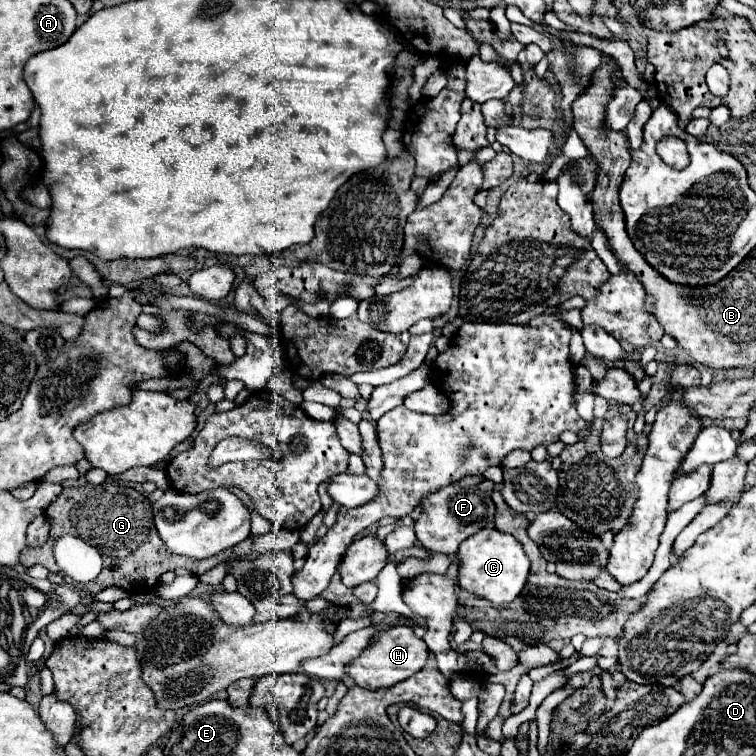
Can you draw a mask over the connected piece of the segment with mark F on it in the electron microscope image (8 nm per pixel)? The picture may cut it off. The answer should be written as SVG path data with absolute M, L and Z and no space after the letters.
M450 484L426 496L422 502L422 514L416 520L416 536L420 544L432 552L456 554L460 544L470 536L494 522L494 504L488 492L482 492L478 486L458 486Z

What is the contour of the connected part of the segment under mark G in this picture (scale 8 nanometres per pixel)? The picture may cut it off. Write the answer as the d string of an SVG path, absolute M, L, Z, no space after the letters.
M106 480L98 486L86 482L84 486L64 488L62 494L46 508L46 520L50 524L50 540L42 546L24 548L24 552L20 554L20 564L24 564L26 568L40 564L46 566L50 572L56 572L54 567L58 565L50 552L54 538L58 534L76 534L84 542L96 546L104 558L104 568L100 576L86 584L86 590L90 594L96 594L108 586L118 586L130 594L138 594L156 586L164 572L174 572L178 568L186 568L192 574L200 576L230 558L234 552L234 548L228 548L228 552L220 552L220 556L212 556L208 560L188 560L186 556L172 556L164 548L164 542L154 528L152 502L142 492L112 480Z

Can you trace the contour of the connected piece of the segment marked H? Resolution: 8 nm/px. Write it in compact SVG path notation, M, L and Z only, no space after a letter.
M394 626L386 630L374 646L364 650L356 660L348 666L348 676L362 688L378 690L378 688L390 688L402 680L408 680L418 670L424 668L428 660L428 646L422 638L418 638L410 626Z

